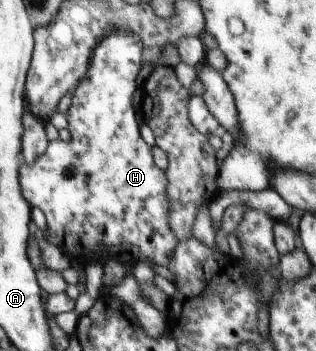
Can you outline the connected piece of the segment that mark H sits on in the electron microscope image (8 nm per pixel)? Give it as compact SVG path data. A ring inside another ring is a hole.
M118 29L116 33L112 32L106 39L102 39L100 43L96 46L96 49L92 51L92 59L90 59L90 67L88 67L88 73L86 77L78 83L76 91L73 93L72 105L66 113L66 119L68 120L68 129L70 131L70 141L67 142L57 142L49 143L44 155L40 155L36 159L34 165L24 165L20 164L20 187L22 187L22 195L26 199L31 207L38 207L42 210L46 218L46 231L43 235L37 234L29 237L27 243L27 254L32 267L35 271L40 271L40 269L46 269L42 259L40 259L40 245L41 239L48 241L52 245L56 245L59 250L66 255L68 260L74 261L78 260L81 262L82 266L86 268L88 263L96 262L104 266L106 263L112 259L122 263L126 267L131 267L136 265L136 263L147 263L150 269L154 269L153 265L168 267L170 263L170 257L176 247L180 245L180 241L174 237L174 233L170 231L170 225L168 225L168 213L170 213L170 201L166 197L166 185L168 185L168 179L166 179L166 173L164 170L160 169L154 163L154 158L152 157L152 148L144 142L140 136L140 127L138 126L138 118L134 109L134 103L132 103L132 97L134 97L134 91L136 91L136 77L140 73L140 67L142 67L142 41L136 33L132 31L126 31L126 29ZM101 247L104 247L104 253L100 254Z

